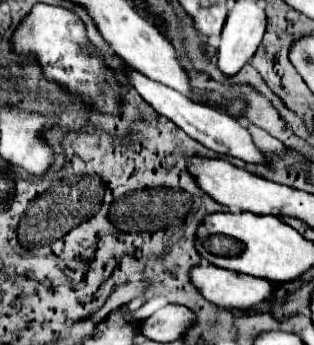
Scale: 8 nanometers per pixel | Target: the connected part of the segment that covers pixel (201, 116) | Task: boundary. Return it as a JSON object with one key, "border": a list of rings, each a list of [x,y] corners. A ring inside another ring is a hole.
{"border":[[[130,69],[130,85],[144,97],[144,101],[148,101],[160,115],[168,117],[170,121],[174,121],[180,129],[184,129],[192,139],[196,139],[198,143],[202,143],[204,147],[216,151],[216,153],[222,153],[222,155],[232,155],[232,157],[238,157],[246,163],[260,163],[260,161],[266,161],[268,157],[264,153],[260,153],[254,143],[252,143],[252,137],[250,133],[232,117],[208,107],[208,105],[200,105],[200,103],[194,103],[190,101],[188,97],[182,97],[180,93],[174,93],[174,89],[166,87],[166,85],[158,85],[156,81],[150,81],[146,79],[142,73]]]}

